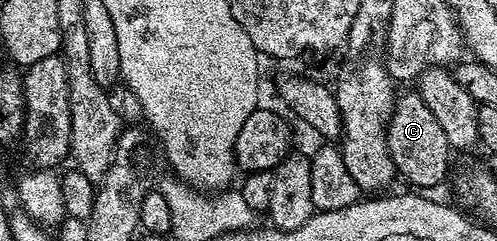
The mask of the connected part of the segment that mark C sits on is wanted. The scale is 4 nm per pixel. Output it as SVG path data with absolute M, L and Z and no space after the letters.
M410 90L406 96L398 95L393 102L393 112L387 126L387 146L391 150L396 175L410 180L417 190L434 187L443 183L449 175L449 155L451 149L443 126L439 126L435 114L427 110L427 102L416 91Z

